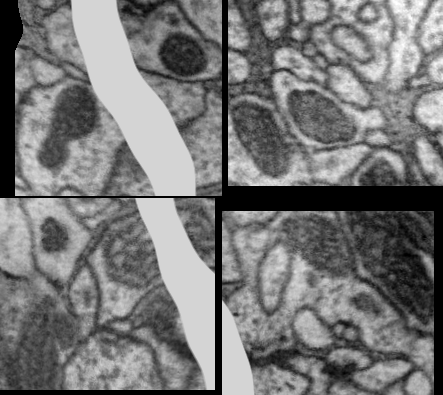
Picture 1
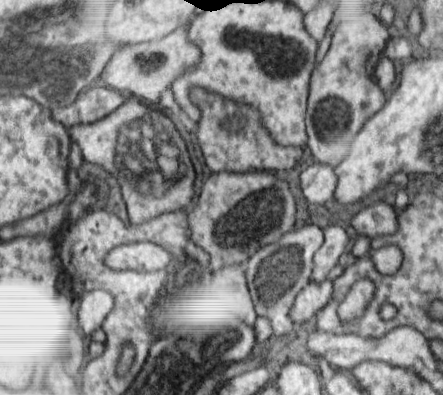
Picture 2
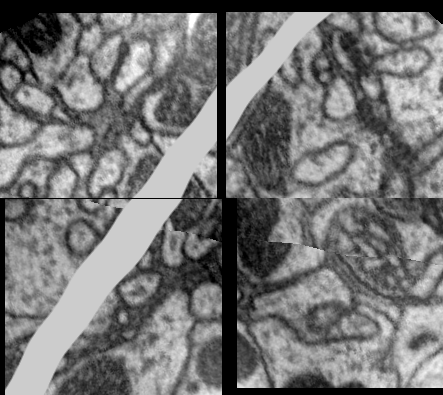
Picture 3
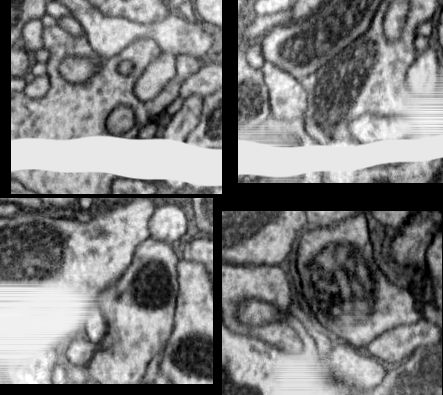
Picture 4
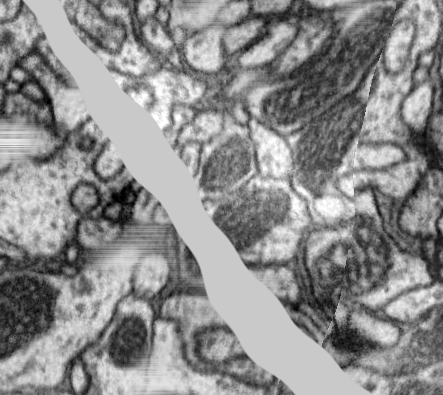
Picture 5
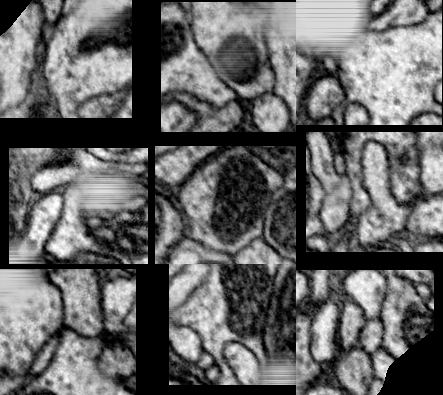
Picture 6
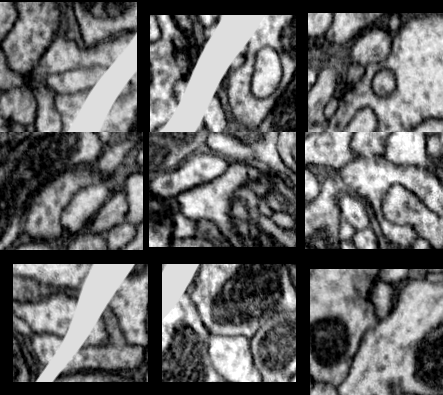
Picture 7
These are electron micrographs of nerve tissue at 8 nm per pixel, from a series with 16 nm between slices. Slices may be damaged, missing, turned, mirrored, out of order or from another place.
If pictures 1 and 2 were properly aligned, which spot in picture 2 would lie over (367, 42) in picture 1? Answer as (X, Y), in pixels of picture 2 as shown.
(358, 313)

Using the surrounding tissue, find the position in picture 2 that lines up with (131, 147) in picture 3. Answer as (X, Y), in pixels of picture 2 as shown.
(277, 316)

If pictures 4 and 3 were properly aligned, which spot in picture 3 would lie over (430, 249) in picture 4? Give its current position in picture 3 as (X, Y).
(415, 194)

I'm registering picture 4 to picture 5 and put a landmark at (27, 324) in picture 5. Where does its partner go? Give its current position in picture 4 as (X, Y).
(39, 266)

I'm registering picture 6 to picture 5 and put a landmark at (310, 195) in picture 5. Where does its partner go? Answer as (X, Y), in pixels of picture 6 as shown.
(208, 260)

